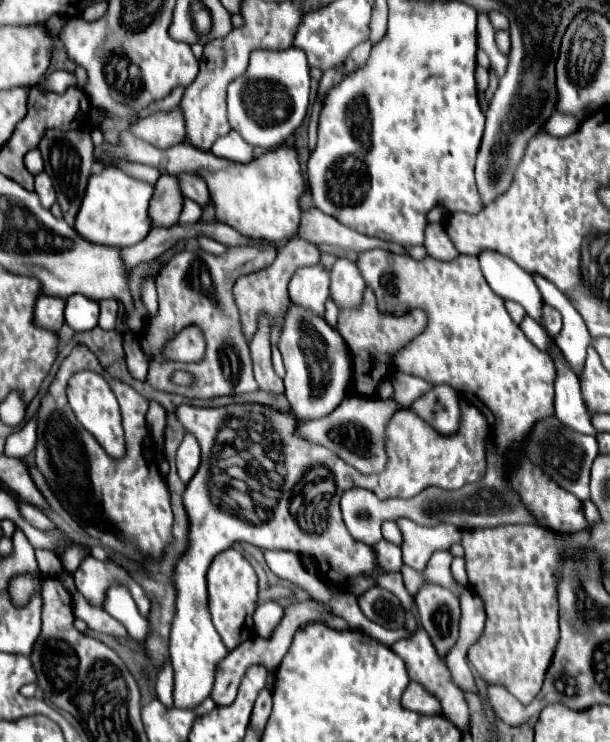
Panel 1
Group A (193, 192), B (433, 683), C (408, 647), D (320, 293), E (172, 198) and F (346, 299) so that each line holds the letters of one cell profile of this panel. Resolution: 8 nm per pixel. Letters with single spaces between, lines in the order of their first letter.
A
B C
D
E
F

